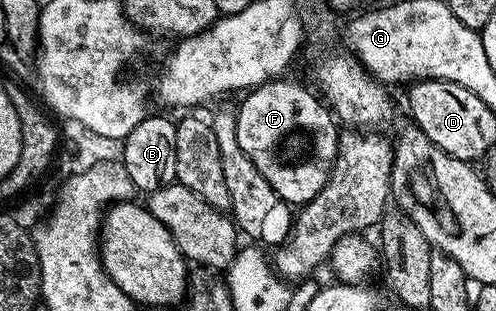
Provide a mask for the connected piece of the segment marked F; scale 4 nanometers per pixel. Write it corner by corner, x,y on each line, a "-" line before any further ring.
285,81
264,82
242,97
245,99
241,107
235,110
237,139
239,148
251,156
251,164
283,201
304,204
321,191
329,178
337,155
339,126
326,103
312,89

